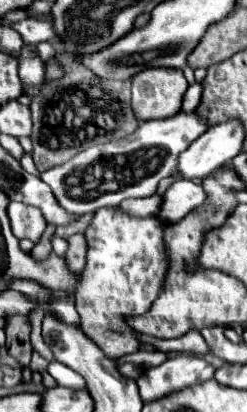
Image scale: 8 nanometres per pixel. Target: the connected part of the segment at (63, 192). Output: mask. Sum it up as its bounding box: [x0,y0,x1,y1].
[41,110,209,216]

